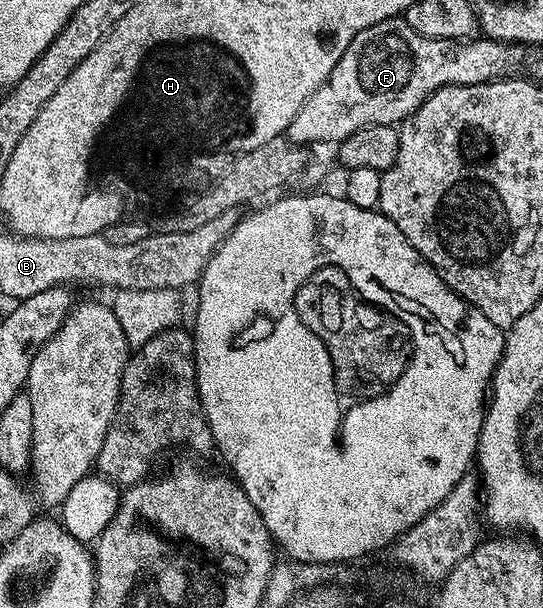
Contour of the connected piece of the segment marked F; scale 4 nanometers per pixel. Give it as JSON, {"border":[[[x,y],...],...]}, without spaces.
{"border":[[[390,18],[383,22],[375,22],[375,26],[367,26],[367,30],[359,30],[355,38],[343,50],[343,58],[335,62],[335,70],[305,99],[305,105],[289,124],[288,139],[302,146],[309,144],[332,144],[337,146],[341,141],[355,134],[360,128],[372,124],[400,125],[406,120],[435,90],[446,88],[452,84],[471,86],[492,80],[504,80],[512,77],[517,68],[517,59],[522,49],[515,44],[504,44],[501,40],[473,38],[468,42],[437,40],[433,36],[421,36],[404,18]]]}

